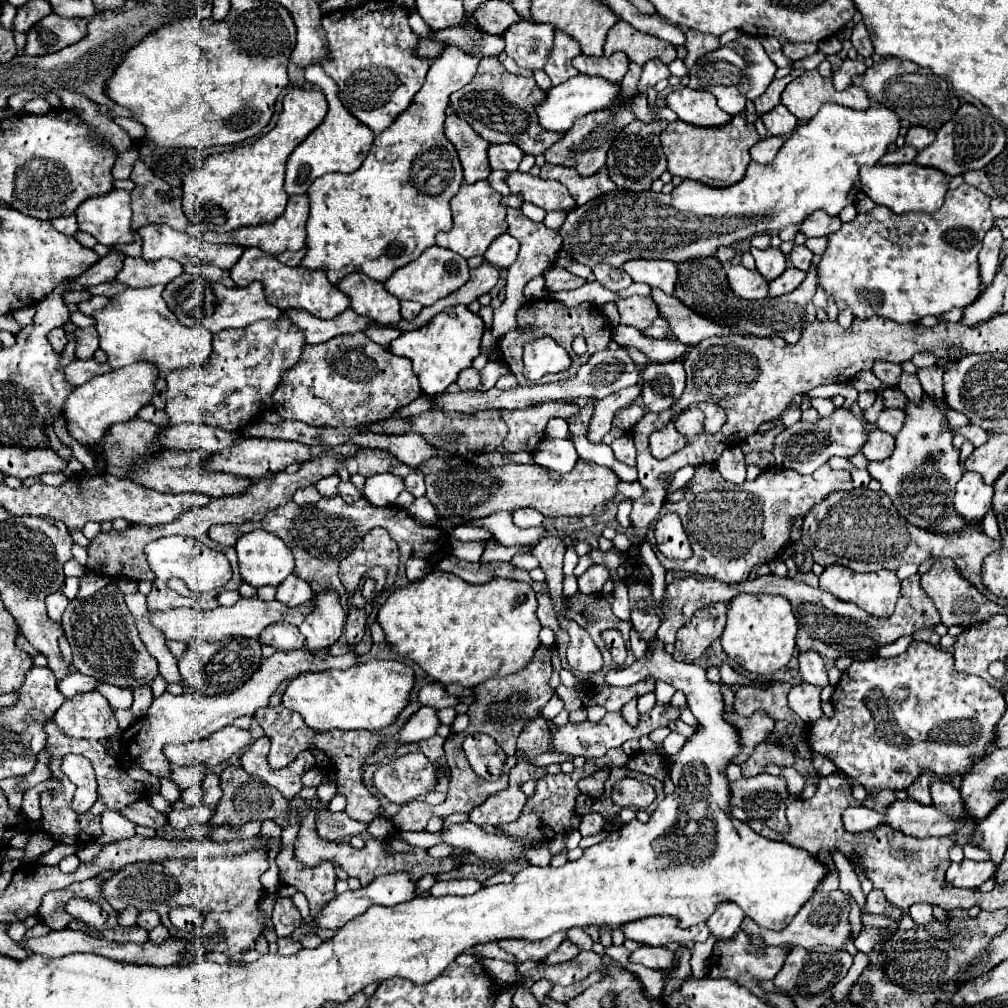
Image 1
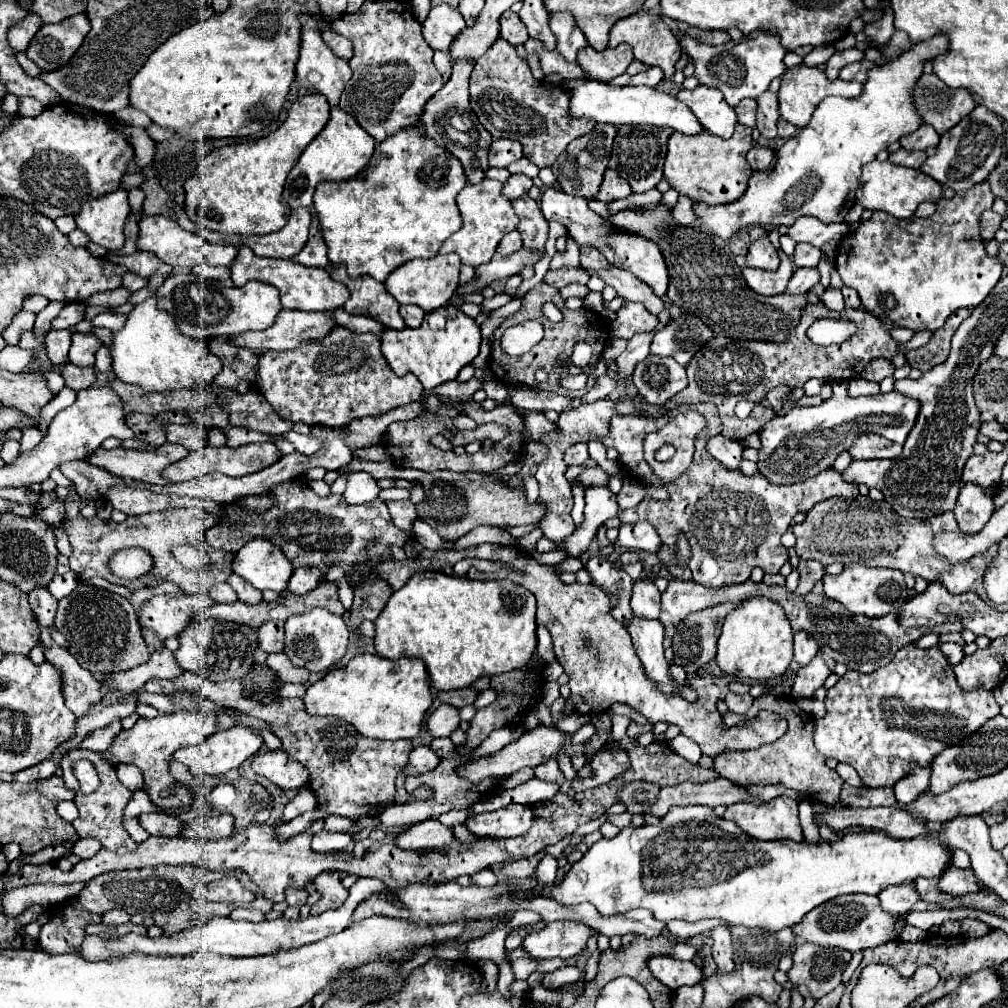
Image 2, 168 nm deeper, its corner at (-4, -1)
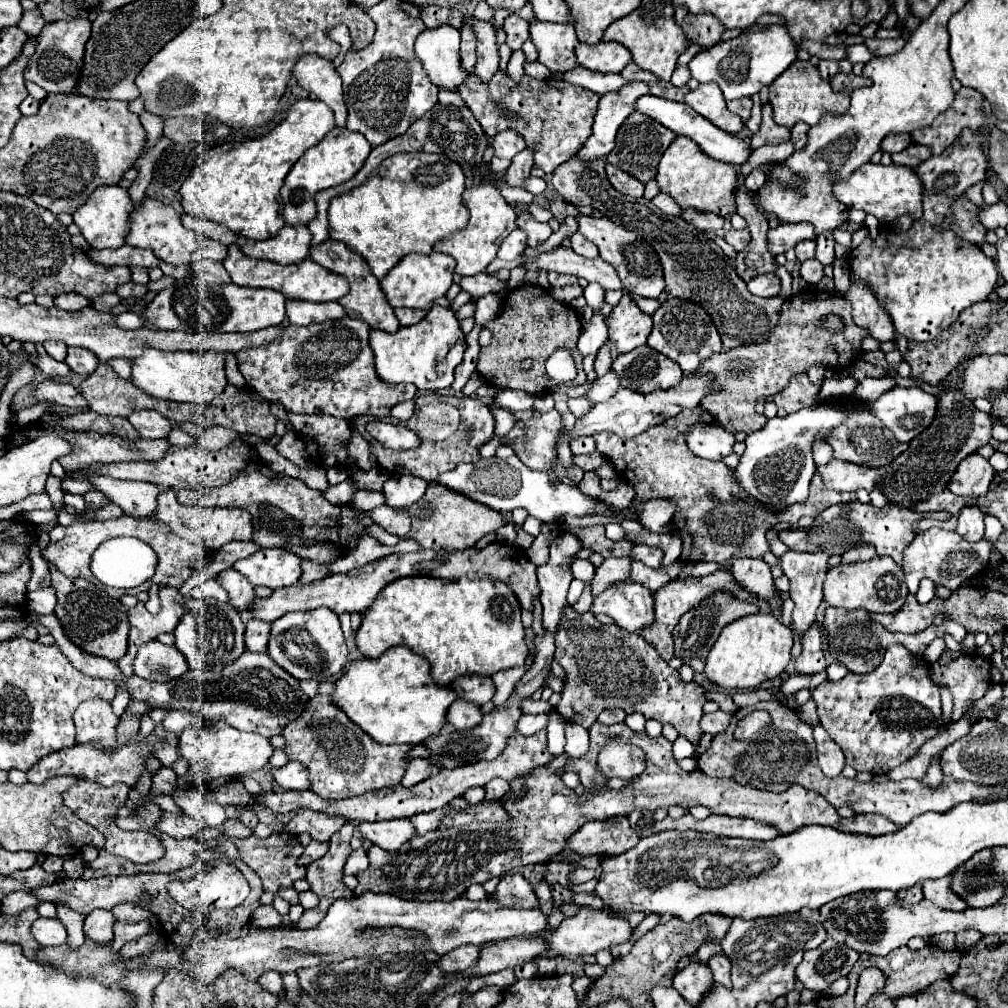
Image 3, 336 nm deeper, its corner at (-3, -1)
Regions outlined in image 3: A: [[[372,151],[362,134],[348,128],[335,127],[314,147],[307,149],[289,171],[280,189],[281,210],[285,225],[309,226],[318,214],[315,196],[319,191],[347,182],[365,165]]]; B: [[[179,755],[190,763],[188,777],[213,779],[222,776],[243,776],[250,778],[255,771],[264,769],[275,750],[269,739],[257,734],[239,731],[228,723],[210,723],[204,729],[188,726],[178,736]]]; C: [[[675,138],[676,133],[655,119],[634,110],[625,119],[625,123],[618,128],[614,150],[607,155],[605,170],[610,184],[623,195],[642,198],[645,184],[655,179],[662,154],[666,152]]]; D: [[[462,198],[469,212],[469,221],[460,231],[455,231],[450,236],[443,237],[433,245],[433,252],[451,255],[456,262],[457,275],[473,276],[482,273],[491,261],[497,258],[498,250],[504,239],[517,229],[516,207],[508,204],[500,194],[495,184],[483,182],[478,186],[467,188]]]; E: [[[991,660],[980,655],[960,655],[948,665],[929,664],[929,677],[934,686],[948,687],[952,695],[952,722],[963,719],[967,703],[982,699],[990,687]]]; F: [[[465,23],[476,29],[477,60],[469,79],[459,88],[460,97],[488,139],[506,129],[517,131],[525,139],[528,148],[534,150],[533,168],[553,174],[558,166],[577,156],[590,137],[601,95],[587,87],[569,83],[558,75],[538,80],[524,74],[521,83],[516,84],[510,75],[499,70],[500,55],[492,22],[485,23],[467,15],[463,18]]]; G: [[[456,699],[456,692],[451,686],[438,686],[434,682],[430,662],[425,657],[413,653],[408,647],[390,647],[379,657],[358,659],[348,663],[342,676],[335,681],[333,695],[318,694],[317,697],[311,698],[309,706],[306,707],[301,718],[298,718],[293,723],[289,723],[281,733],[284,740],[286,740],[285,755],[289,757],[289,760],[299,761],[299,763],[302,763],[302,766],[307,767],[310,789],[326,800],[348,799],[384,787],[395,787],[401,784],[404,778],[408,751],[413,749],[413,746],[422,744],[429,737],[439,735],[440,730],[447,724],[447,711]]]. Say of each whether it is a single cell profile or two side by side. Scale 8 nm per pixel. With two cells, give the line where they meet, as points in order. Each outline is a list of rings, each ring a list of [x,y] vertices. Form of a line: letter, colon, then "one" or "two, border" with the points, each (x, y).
A: one
B: one
C: two, border (607, 162), (629, 172), (645, 183)
D: one
E: one
F: two, border (498, 69), (488, 82), (480, 81), (471, 73)
G: two, border (333, 695), (332, 700), (377, 742), (384, 744), (408, 743), (412, 746)

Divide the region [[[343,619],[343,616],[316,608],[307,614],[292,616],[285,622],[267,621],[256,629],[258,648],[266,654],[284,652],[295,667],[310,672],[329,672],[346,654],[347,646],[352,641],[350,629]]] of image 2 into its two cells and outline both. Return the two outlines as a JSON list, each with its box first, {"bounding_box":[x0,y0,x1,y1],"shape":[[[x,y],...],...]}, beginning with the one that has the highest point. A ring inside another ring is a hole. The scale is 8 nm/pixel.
[{"bounding_box":[285,608,352,672],"shape":[[[316,608],[307,614],[295,615],[285,620],[285,655],[295,667],[307,669],[310,672],[329,672],[346,654],[347,646],[352,641],[350,629],[343,619],[343,616]]]},{"bounding_box":[256,620,286,653],"shape":[[[271,620],[263,623],[256,629],[258,648],[269,653],[282,653],[286,647],[285,623],[280,620]]]}]

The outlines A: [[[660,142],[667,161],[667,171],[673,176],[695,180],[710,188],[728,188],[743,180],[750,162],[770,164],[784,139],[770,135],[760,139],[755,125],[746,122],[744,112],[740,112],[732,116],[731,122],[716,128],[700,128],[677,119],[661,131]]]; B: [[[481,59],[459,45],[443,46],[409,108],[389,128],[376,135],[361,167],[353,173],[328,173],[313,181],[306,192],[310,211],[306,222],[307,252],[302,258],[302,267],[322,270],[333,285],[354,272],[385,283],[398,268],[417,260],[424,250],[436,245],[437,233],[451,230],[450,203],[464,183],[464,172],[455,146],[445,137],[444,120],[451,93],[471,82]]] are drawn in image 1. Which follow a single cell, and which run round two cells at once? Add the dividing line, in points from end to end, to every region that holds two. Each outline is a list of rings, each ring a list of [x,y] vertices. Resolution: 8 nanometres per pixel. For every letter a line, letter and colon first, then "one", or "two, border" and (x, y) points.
A: two, border (760, 141), (757, 141), (748, 150), (752, 161)
B: one

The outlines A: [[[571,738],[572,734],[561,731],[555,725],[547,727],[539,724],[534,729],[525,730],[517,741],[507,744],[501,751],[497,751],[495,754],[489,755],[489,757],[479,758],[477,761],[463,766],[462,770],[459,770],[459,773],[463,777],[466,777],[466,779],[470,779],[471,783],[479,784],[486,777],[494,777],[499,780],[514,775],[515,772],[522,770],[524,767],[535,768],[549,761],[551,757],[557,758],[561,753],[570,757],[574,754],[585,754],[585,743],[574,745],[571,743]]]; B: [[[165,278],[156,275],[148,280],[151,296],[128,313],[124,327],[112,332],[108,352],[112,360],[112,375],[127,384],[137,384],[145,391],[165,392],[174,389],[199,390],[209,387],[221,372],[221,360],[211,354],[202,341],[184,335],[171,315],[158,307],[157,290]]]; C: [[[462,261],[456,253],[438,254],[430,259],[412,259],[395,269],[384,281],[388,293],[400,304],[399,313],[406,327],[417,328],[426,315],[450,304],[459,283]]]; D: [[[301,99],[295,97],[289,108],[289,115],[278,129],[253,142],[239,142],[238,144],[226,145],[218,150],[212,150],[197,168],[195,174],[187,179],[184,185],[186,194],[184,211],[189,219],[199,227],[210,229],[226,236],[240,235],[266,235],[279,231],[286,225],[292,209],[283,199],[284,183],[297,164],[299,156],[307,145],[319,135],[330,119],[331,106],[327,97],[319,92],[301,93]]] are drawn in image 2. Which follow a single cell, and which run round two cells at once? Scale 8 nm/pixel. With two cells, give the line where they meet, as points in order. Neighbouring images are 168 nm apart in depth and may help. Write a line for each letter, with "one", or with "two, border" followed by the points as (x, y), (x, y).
A: one
B: one
C: two, border (400, 305), (416, 304), (426, 314)
D: one

